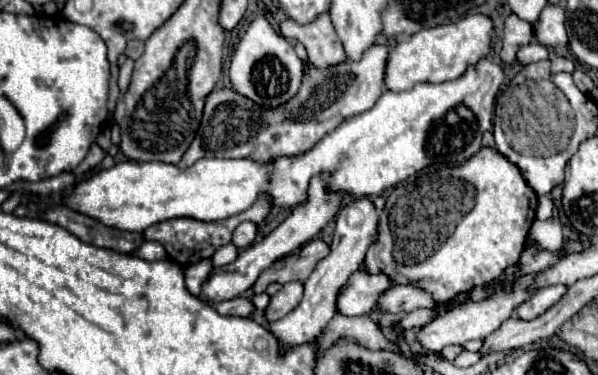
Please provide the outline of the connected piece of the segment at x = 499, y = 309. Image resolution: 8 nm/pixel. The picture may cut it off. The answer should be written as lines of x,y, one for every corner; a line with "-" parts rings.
522,277
518,279
510,289
504,289
504,291
496,291
492,297
480,301
480,303
464,303
464,305
458,305
454,309
450,309
448,313
444,313
442,317
434,319
432,323
428,323
426,327
422,327
416,335
416,347
422,355
432,355
432,353
438,353
442,351
446,345
462,345
470,339
484,339
486,335
490,335
492,331
496,331
502,321
506,321
508,317
512,317
514,309
526,301
534,291
530,291
530,283
534,279
532,277

